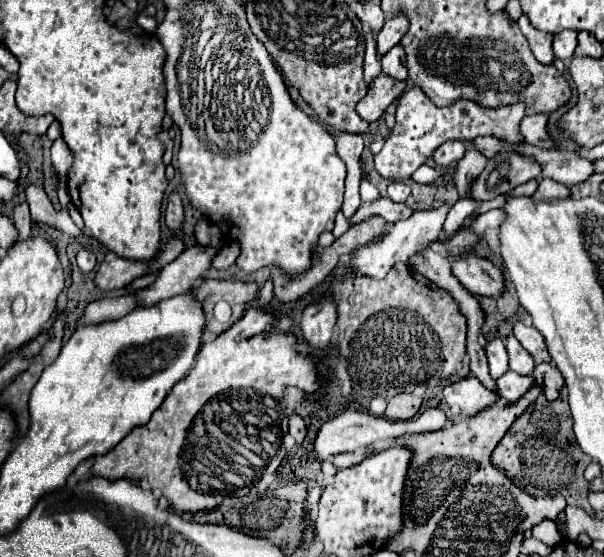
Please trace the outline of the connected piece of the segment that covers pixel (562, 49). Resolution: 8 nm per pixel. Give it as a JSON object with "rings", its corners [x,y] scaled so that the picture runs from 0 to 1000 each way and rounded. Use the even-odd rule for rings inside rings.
{"rings":[[[929,56],[929,59],[919,59],[916,63],[916,95],[922,106],[945,106],[949,95],[952,95],[952,84],[955,84],[955,59],[952,56]]]}

